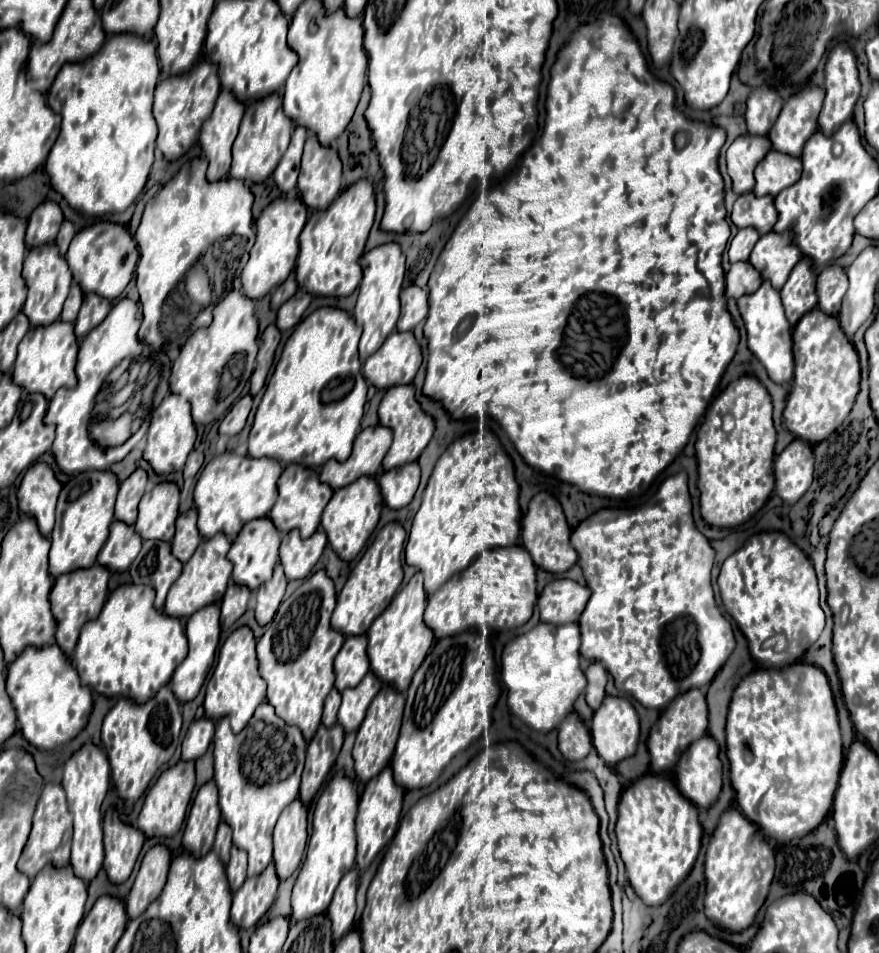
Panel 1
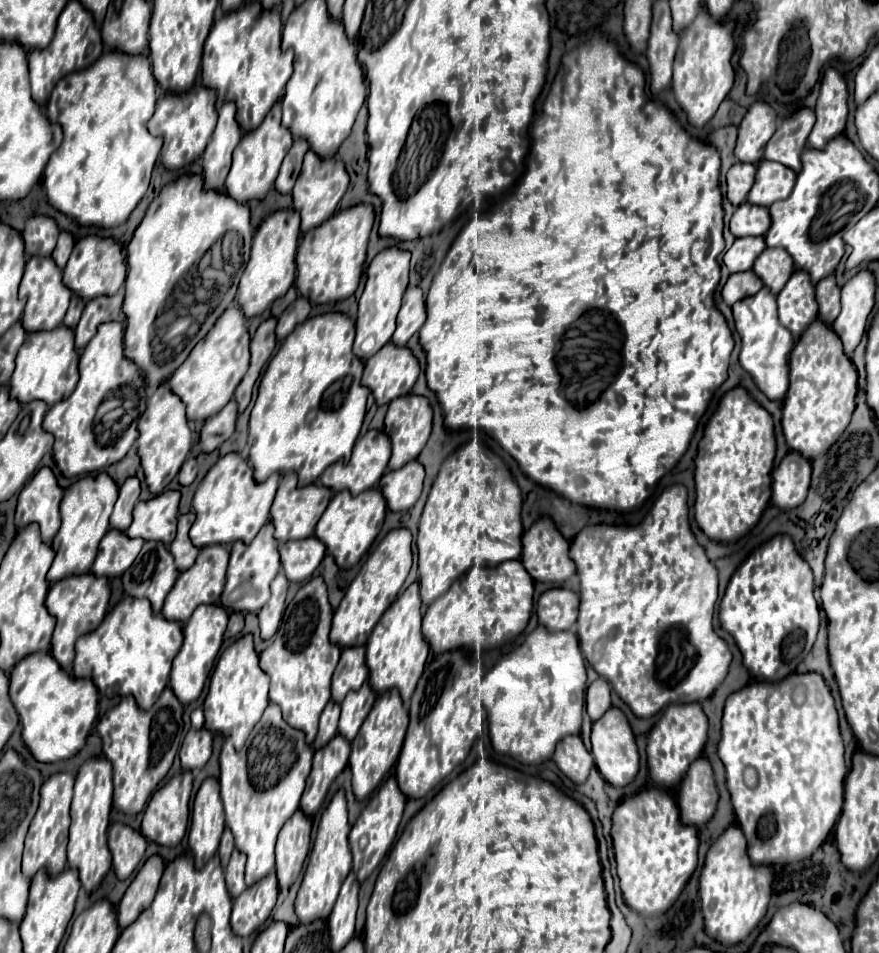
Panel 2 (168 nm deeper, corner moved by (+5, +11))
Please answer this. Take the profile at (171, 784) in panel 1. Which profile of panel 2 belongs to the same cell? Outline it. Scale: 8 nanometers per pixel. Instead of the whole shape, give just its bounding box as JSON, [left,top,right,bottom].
[141,771,193,847]

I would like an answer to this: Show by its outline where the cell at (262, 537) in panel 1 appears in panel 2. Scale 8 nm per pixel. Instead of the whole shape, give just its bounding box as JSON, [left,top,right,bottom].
[221,523,281,613]

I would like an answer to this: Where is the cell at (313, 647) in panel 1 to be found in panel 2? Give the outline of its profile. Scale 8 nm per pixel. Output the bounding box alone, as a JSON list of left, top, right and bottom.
[259,577,341,745]

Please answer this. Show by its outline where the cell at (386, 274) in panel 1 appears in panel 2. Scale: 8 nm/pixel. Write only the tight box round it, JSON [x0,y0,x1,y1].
[353,247,411,359]

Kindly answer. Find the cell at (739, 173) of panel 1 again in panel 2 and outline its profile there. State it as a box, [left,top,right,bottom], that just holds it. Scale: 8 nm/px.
[727,163,755,207]

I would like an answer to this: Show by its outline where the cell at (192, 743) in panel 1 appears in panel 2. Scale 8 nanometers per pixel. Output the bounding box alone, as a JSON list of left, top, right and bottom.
[179,729,213,771]

